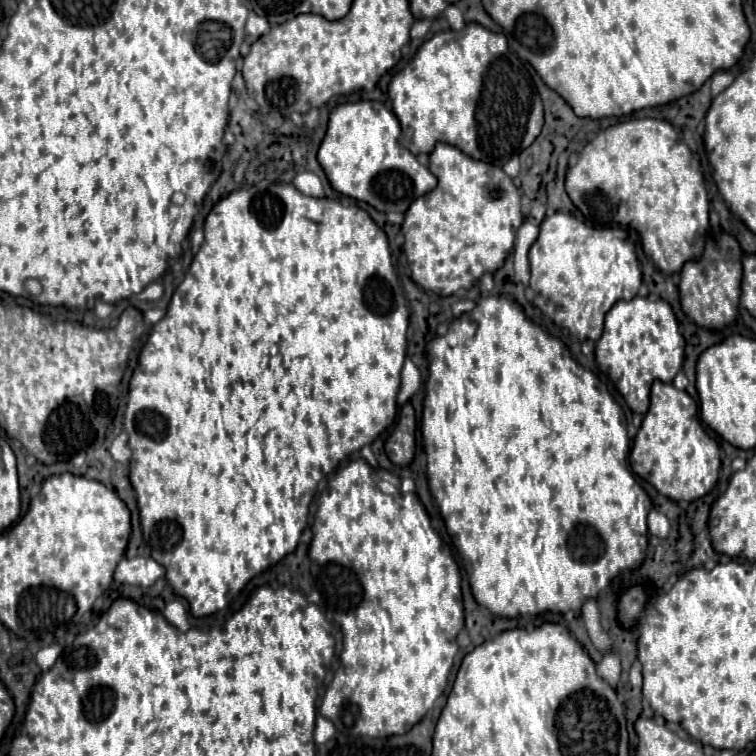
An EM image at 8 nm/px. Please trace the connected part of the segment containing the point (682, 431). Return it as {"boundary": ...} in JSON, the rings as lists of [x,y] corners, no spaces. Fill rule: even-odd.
{"boundary":[[[655,381],[651,387],[651,407],[630,449],[633,473],[649,481],[661,495],[673,501],[695,501],[705,497],[719,479],[719,445],[703,429],[697,403],[671,383]]]}

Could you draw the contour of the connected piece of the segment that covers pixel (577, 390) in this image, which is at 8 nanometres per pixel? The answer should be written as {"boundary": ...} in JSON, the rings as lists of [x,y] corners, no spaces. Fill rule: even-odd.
{"boundary":[[[481,297],[477,301],[477,307],[471,311],[471,313],[465,313],[461,315],[459,319],[455,319],[449,327],[449,333],[443,335],[443,337],[437,337],[429,343],[427,347],[427,353],[431,357],[431,363],[429,363],[429,377],[427,377],[427,383],[425,383],[425,403],[423,403],[423,419],[421,419],[421,433],[423,433],[423,443],[425,443],[425,453],[427,453],[427,473],[429,473],[429,489],[431,489],[431,495],[435,497],[435,501],[439,501],[439,511],[445,519],[445,527],[447,527],[447,533],[451,535],[453,539],[453,545],[457,547],[459,555],[462,559],[463,565],[469,565],[469,583],[471,583],[471,591],[473,591],[473,597],[475,601],[489,609],[493,615],[497,617],[507,617],[507,619],[513,619],[513,617],[519,617],[519,615],[541,615],[541,613],[567,613],[567,611],[575,611],[577,615],[581,613],[581,607],[587,599],[595,599],[601,591],[605,591],[609,587],[609,583],[623,571],[635,571],[643,565],[645,561],[645,553],[647,553],[647,547],[649,547],[649,537],[647,537],[647,515],[649,511],[653,509],[653,503],[649,499],[649,495],[635,483],[633,479],[633,473],[629,471],[629,465],[627,465],[627,455],[629,455],[629,437],[627,437],[627,423],[625,423],[625,415],[623,415],[623,409],[617,405],[617,401],[611,397],[611,393],[607,391],[607,387],[587,369],[583,369],[569,353],[569,349],[555,337],[549,337],[545,331],[541,331],[537,325],[533,325],[525,315],[523,315],[523,309],[511,301],[511,299],[505,299],[505,297]]]}

